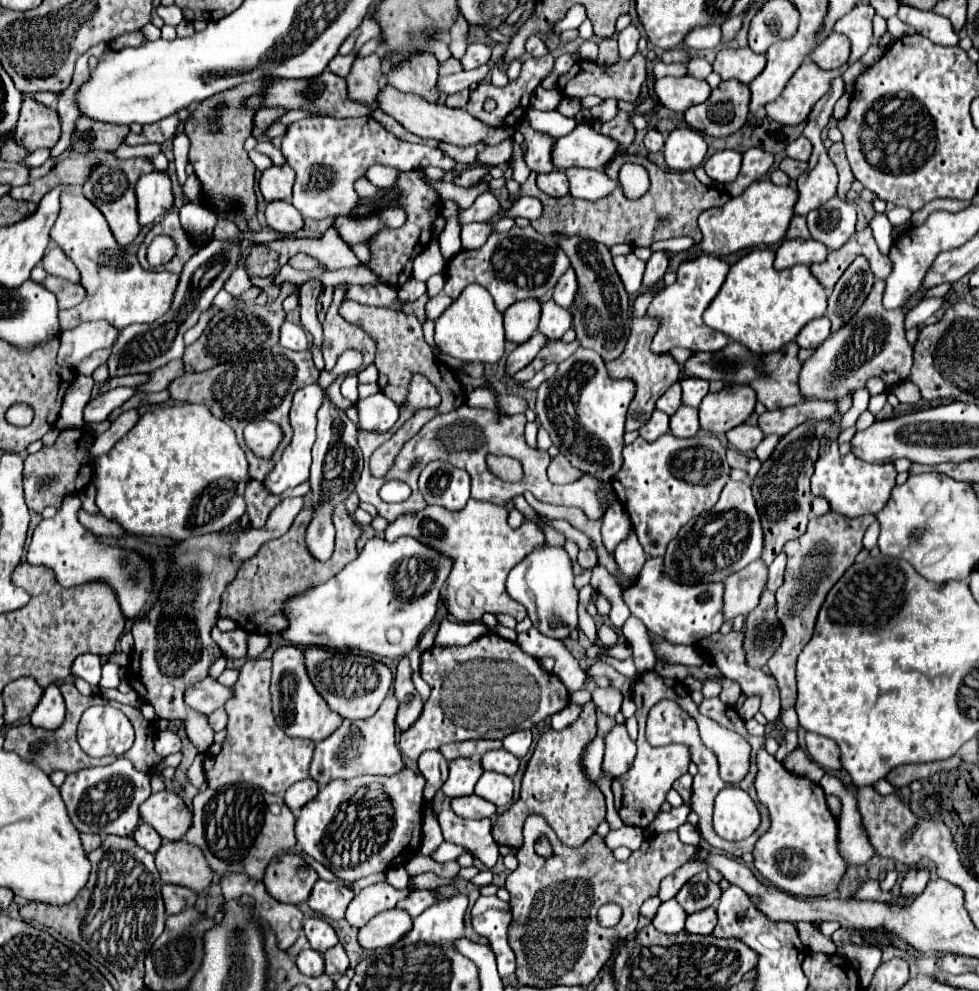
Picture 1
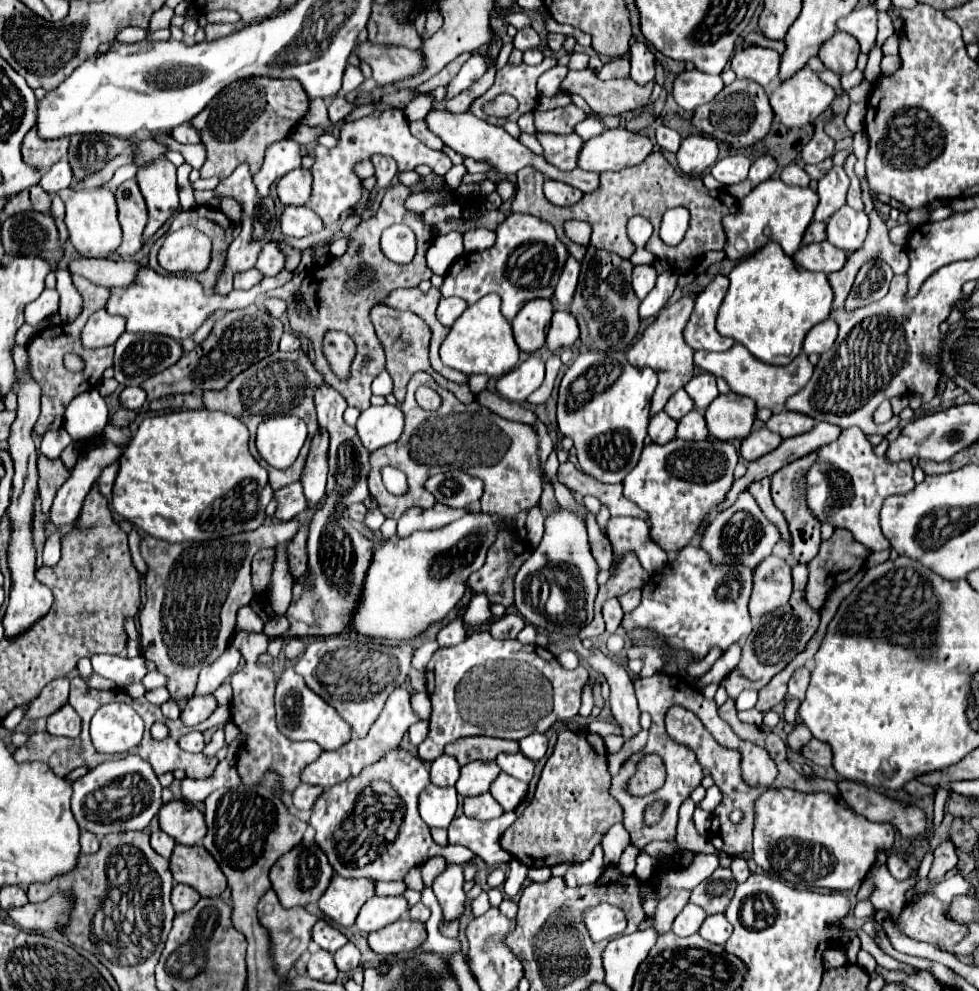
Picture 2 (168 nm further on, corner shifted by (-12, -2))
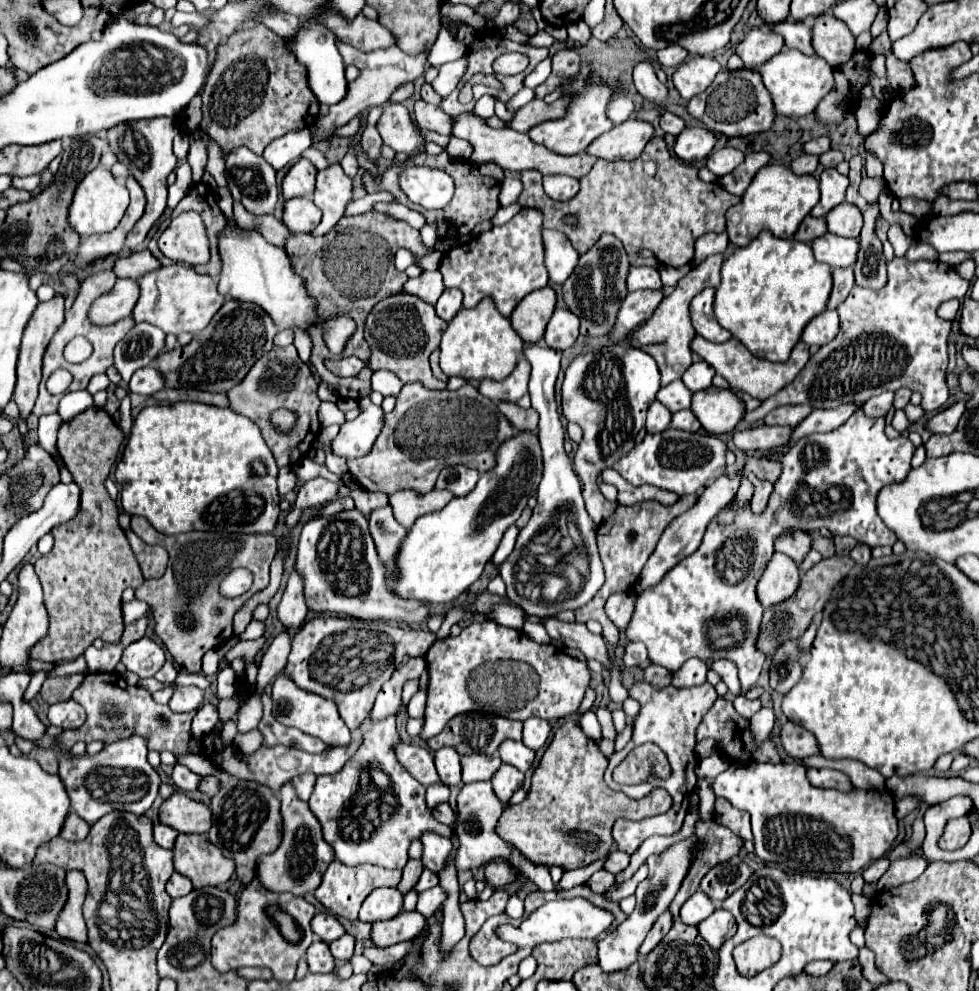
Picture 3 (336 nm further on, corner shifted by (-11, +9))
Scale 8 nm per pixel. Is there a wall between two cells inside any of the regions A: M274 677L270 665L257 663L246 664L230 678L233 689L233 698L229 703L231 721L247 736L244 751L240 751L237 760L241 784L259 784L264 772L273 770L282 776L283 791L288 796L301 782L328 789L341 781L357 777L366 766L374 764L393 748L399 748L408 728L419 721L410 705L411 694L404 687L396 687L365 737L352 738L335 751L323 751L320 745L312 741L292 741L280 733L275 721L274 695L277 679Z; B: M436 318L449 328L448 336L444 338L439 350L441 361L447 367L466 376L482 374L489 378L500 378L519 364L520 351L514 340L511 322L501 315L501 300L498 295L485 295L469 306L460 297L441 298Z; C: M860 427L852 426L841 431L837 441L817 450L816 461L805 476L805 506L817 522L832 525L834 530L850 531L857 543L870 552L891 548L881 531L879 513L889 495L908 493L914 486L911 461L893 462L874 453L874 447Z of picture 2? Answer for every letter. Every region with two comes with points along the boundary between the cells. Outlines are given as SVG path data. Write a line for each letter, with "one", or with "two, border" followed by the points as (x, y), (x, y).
A: two, border (323, 751), (299, 773), (301, 781)
B: two, border (469, 306), (453, 322), (451, 328)
C: one

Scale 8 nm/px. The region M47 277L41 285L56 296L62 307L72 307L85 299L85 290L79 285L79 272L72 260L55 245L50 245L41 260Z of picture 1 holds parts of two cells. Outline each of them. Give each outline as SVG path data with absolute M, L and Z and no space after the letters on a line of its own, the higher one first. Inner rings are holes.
M50 245L44 257L41 260L42 268L47 275L56 276L73 283L79 283L78 268L75 267L72 260L55 245Z
M47 275L42 280L41 285L54 293L58 303L62 303L62 307L72 307L72 305L76 305L76 303L80 303L85 299L84 287L79 283Z

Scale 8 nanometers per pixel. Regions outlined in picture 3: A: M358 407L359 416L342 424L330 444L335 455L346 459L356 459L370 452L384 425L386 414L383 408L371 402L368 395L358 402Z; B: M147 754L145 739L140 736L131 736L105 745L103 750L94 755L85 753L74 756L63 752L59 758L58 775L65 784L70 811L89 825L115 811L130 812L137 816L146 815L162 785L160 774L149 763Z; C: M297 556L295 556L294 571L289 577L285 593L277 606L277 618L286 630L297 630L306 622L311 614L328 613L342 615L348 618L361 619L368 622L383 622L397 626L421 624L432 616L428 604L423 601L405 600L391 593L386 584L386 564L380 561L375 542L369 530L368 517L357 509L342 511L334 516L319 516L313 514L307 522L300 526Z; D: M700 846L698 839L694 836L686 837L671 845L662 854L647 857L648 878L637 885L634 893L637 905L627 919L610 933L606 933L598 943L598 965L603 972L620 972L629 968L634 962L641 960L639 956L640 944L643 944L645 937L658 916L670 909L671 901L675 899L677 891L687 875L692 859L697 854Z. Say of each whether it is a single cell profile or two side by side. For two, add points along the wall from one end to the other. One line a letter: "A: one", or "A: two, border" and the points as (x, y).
A: one
B: one
C: two, border (293, 571), (302, 580), (304, 604), (309, 613)
D: one

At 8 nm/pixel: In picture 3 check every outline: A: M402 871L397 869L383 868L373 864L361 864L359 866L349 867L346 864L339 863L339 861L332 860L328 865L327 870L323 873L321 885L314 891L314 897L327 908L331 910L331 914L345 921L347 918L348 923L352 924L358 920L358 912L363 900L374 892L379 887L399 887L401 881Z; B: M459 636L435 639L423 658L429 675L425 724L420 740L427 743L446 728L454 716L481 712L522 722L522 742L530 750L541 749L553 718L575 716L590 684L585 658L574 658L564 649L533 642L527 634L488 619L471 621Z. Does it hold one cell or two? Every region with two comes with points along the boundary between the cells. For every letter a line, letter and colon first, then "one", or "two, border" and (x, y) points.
A: one
B: two, border (522, 722), (531, 716), (538, 716), (551, 723)

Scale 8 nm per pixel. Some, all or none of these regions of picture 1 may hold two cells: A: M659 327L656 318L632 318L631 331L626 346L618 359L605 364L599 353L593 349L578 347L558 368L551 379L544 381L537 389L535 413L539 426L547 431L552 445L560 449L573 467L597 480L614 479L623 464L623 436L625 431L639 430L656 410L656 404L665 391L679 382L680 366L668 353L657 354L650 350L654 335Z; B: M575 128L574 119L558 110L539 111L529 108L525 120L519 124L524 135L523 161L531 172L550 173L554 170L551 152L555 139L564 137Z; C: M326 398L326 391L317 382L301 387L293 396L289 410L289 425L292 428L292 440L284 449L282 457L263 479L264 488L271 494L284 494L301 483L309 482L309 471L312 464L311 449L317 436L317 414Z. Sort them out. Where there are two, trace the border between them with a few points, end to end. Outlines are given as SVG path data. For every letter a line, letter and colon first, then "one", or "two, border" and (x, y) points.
A: two, border (605, 364), (610, 377), (628, 378), (635, 388), (626, 411), (625, 430)
B: two, border (525, 120), (536, 130), (546, 132), (554, 140)
C: one

